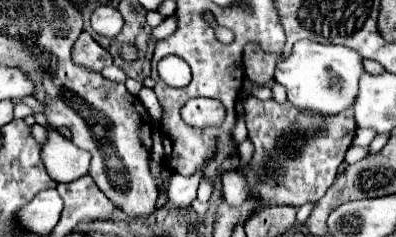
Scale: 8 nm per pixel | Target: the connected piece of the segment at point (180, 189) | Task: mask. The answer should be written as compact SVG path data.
M151 158L149 164L151 164L151 172L153 172L153 178L157 180L159 188L165 186L167 202L189 206L193 200L197 200L197 184L201 180L199 174L193 174L191 178L185 178L185 176L179 176L179 174L171 174L169 180L163 180L163 166L161 166L161 162L155 162Z

